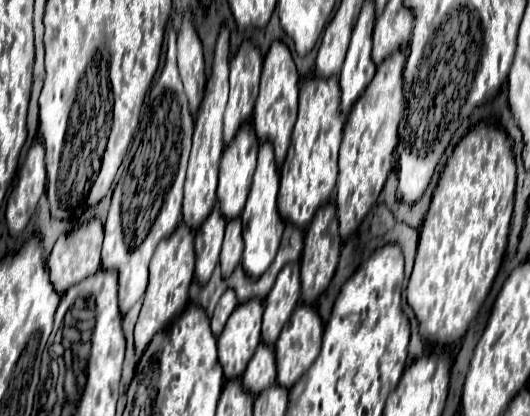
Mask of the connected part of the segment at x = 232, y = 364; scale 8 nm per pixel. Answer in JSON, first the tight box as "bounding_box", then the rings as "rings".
{"bounding_box":[217,300,263,380],"rings":[[[249,300],[235,308],[217,340],[219,362],[227,380],[239,380],[261,342],[263,304]]]}

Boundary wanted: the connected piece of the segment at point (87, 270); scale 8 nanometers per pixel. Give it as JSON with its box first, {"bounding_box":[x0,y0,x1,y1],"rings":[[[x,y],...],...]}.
{"bounding_box":[47,218,103,294],"rings":[[[99,218],[89,220],[83,226],[77,226],[67,236],[61,236],[47,260],[51,284],[59,294],[65,294],[71,286],[79,284],[81,280],[93,276],[97,270],[101,270],[101,244],[103,244],[103,224]]]}

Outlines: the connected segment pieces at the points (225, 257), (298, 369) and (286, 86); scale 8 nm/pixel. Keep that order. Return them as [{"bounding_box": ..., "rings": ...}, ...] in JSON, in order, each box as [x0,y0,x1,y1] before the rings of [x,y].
[{"bounding_box":[221,218,243,278],"rings":[[[235,218],[227,222],[225,228],[225,240],[223,240],[223,250],[221,250],[221,270],[223,278],[229,278],[233,270],[239,266],[243,256],[243,238],[241,238],[241,220]]]},{"bounding_box":[275,304,323,390],"rings":[[[299,304],[289,318],[289,324],[283,328],[277,344],[275,344],[275,360],[277,360],[277,384],[291,390],[295,382],[311,368],[315,358],[321,350],[321,336],[323,336],[323,320],[319,318],[317,310],[307,304]]]},{"bounding_box":[253,42,299,168],"rings":[[[273,42],[271,50],[263,62],[263,74],[261,74],[261,90],[255,102],[253,112],[253,130],[259,138],[259,142],[271,142],[275,148],[275,162],[281,168],[289,150],[291,132],[297,118],[297,104],[299,104],[299,74],[295,68],[295,62],[291,58],[289,48],[283,42]]]}]

